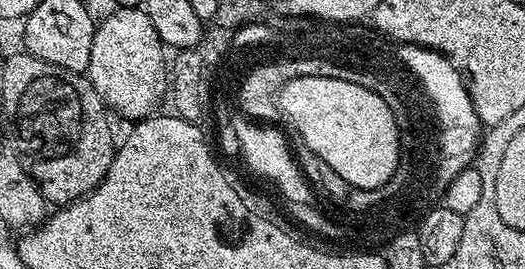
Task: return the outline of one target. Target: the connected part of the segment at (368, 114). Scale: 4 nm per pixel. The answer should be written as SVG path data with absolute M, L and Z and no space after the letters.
M318 76L295 78L280 92L280 115L293 123L300 143L323 158L328 171L357 188L379 188L393 177L401 157L401 136L383 98L355 82Z

